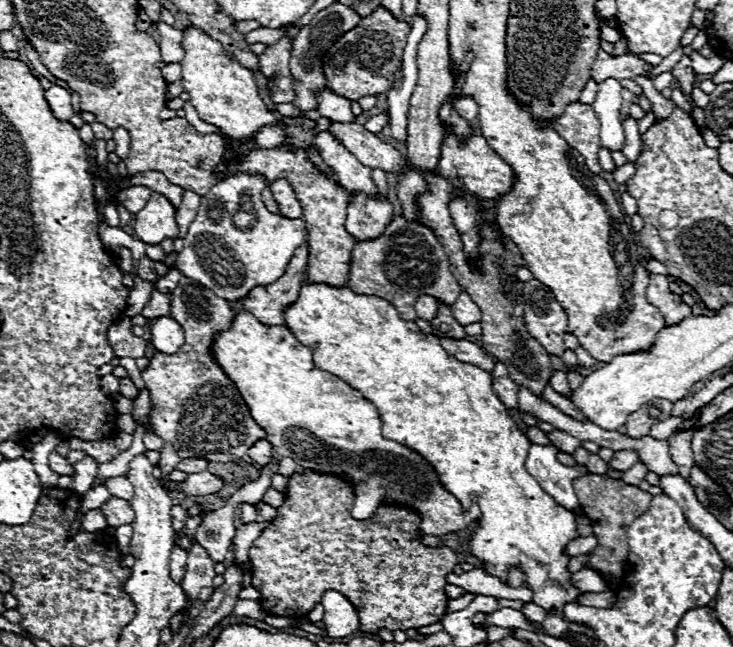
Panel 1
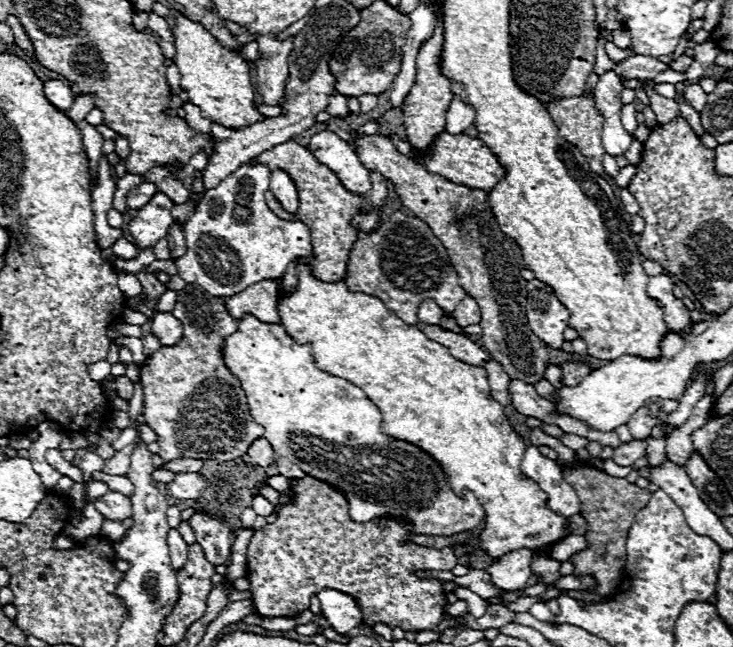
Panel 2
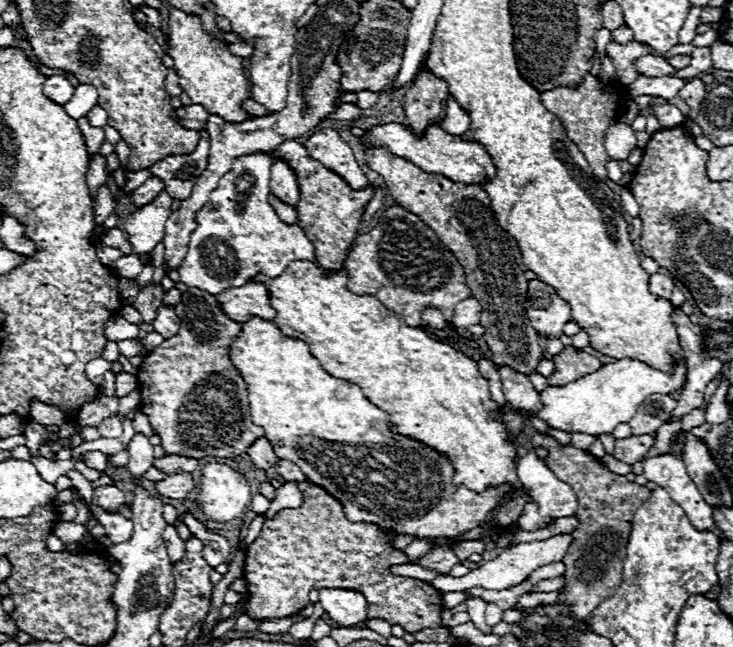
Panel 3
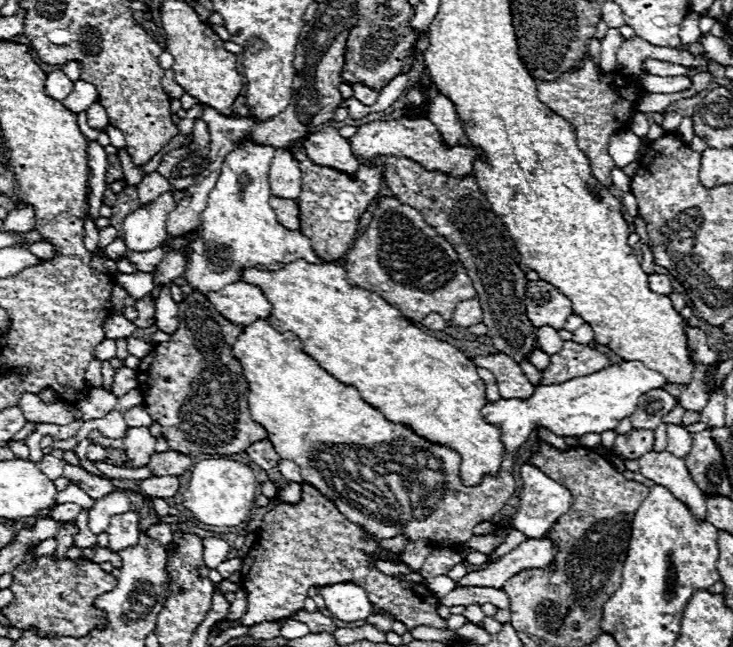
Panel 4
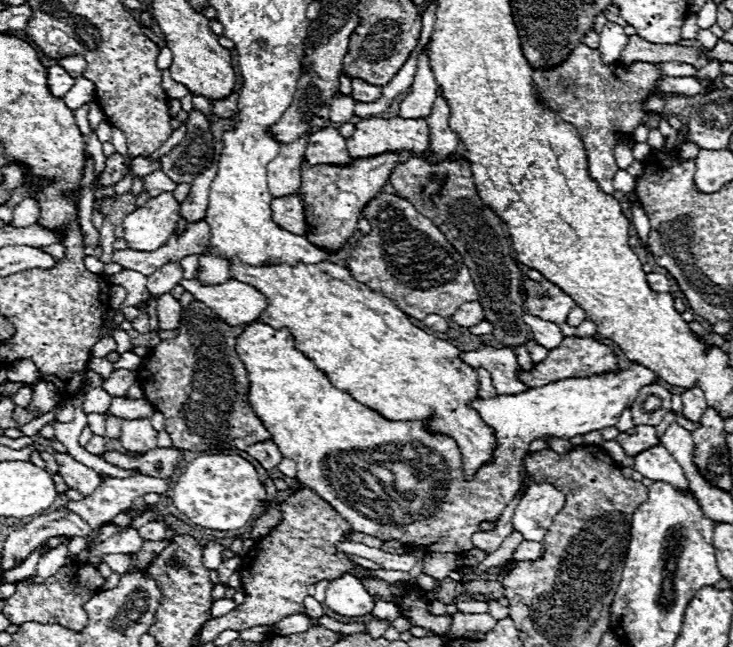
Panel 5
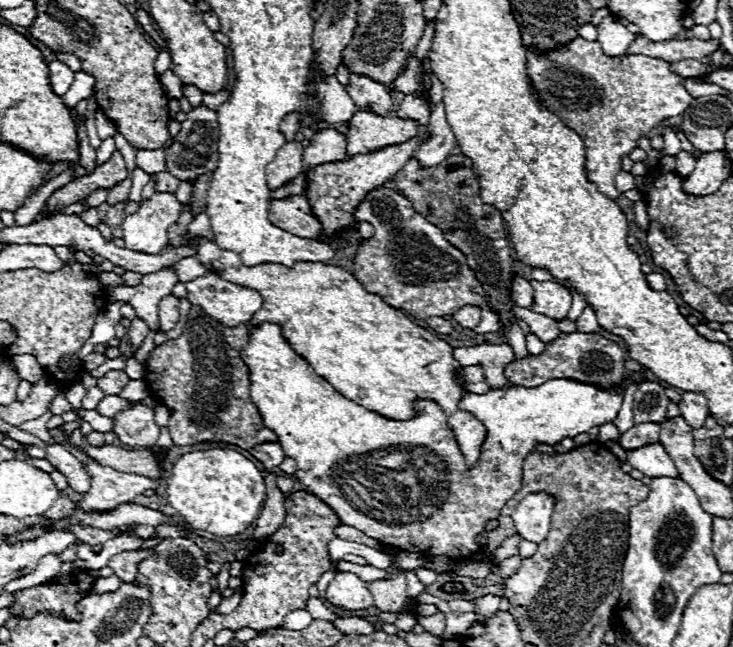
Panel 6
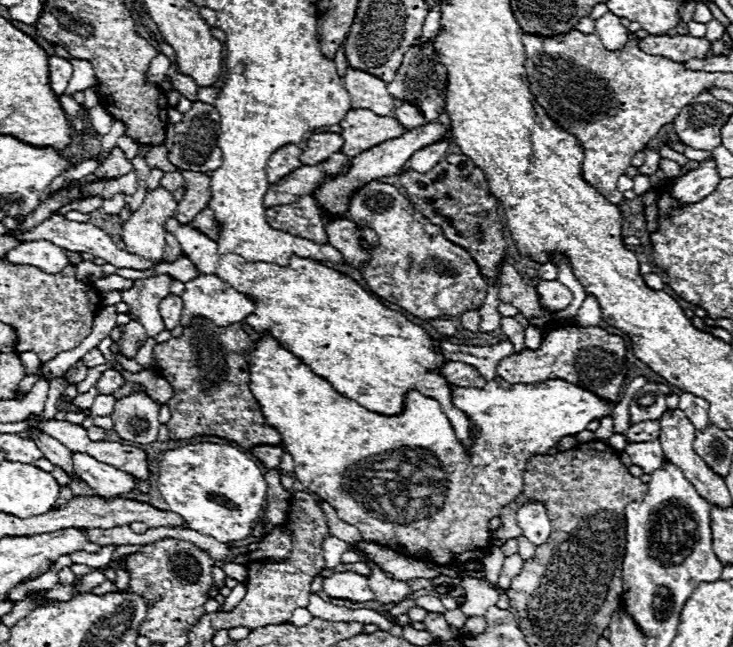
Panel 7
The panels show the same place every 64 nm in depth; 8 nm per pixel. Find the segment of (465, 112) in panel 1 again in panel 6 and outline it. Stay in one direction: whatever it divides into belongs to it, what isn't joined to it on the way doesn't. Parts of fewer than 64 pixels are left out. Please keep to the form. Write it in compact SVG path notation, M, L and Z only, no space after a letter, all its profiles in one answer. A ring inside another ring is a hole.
M438 104L432 110L432 118L426 128L428 128L430 136L418 148L418 152L414 152L414 158L420 162L420 166L430 168L430 166L440 164L442 160L446 160L446 156L450 156L450 152L456 148L456 138L446 120L446 110L442 104Z

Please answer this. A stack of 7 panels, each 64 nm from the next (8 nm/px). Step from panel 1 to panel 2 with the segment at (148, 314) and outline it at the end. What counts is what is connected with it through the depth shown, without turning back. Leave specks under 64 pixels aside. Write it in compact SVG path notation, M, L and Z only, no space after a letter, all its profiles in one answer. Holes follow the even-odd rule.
M166 290L158 299L155 312L171 312L177 302L177 293L174 290Z

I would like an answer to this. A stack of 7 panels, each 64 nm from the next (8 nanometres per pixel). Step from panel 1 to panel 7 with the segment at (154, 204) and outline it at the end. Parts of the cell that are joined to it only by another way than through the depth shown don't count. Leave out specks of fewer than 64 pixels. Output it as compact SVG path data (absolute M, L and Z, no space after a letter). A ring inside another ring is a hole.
M162 186L148 192L142 206L124 224L122 242L126 244L126 252L154 262L162 260L166 246L164 224L170 216L174 216L174 212L176 200L172 198L172 192Z

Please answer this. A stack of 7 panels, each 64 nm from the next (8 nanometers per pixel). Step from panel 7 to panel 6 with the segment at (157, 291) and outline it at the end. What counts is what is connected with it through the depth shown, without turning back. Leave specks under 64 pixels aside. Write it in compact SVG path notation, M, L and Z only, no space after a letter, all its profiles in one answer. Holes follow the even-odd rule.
M164 268L162 272L142 276L142 282L134 288L130 288L130 286L112 288L110 296L120 302L128 302L134 308L136 316L140 320L144 320L150 330L160 332L158 302L170 294L170 290L176 282L178 282L178 276L172 270Z

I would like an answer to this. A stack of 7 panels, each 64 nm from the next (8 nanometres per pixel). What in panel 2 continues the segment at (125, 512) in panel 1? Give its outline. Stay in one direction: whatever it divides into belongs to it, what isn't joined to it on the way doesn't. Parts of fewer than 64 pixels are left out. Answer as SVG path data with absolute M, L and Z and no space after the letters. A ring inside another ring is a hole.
M108 490L102 498L98 498L94 502L94 506L102 516L106 516L110 520L124 520L132 514L130 498L120 492L114 492L114 490Z

